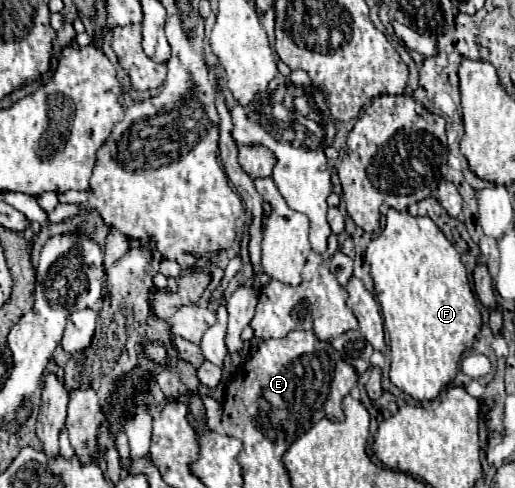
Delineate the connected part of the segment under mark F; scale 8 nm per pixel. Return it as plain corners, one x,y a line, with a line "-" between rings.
388,209
382,233
376,235
366,249
366,263
370,265
376,297
382,307
384,331
390,337
390,381
416,401
436,399
440,389
454,381
458,361
464,351
472,349
476,333
482,325
480,311
460,255
456,253
452,243
442,235
442,231
438,231
436,223
430,217
414,217
408,211

